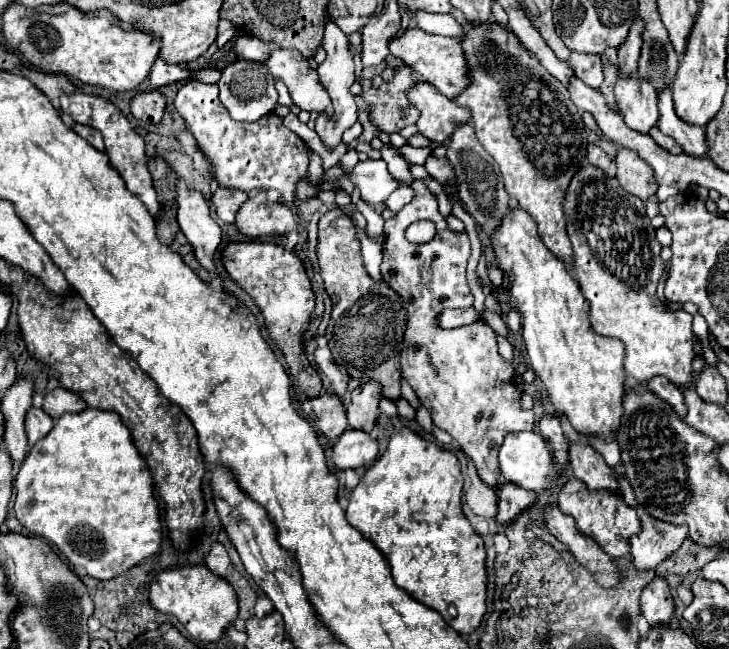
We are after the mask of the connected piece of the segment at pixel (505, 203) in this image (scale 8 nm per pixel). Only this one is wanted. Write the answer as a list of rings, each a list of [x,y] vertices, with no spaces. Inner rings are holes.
[[[462,124],[452,134],[446,150],[448,150],[446,158],[450,160],[450,164],[454,166],[456,176],[458,176],[460,202],[464,204],[466,212],[476,220],[478,228],[490,236],[494,232],[494,228],[500,228],[502,220],[510,212],[510,196],[504,190],[498,164],[494,164],[494,158],[490,154],[486,154],[486,150],[480,146],[480,142],[474,134],[474,126],[470,126],[470,124]]]

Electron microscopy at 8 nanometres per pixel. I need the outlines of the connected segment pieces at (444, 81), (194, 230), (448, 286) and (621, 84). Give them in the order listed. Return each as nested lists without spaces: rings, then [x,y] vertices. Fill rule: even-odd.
[[[412,28],[412,30],[406,30],[400,38],[394,38],[390,42],[390,52],[396,58],[410,64],[410,68],[414,68],[414,72],[420,78],[434,84],[450,100],[454,100],[458,96],[458,92],[462,92],[468,86],[468,62],[464,58],[464,52],[462,52],[458,38],[434,36],[434,34],[428,34],[420,28]]]
[[[176,188],[178,194],[178,224],[194,248],[196,260],[212,274],[218,276],[214,254],[222,242],[222,230],[210,216],[210,208],[200,192]]]
[[[414,180],[412,184],[416,198],[414,204],[408,204],[398,212],[392,220],[386,220],[384,232],[384,260],[380,264],[380,272],[384,282],[394,288],[400,298],[402,306],[408,312],[408,326],[404,332],[404,344],[402,344],[402,376],[412,386],[416,396],[420,398],[422,406],[432,414],[432,420],[438,428],[446,430],[464,450],[464,454],[474,462],[478,476],[486,486],[496,490],[500,486],[500,466],[498,466],[498,450],[502,446],[502,440],[508,432],[522,432],[522,430],[534,430],[534,412],[524,412],[520,406],[522,390],[518,390],[514,382],[514,368],[502,356],[498,354],[496,346],[496,334],[490,326],[484,322],[474,322],[464,328],[444,330],[438,324],[438,314],[446,308],[470,308],[474,304],[474,296],[470,292],[468,280],[466,280],[466,262],[470,256],[470,242],[464,232],[454,232],[448,228],[446,218],[438,212],[436,196],[426,188],[424,182]],[[416,220],[430,220],[436,224],[436,234],[426,244],[414,244],[408,242],[404,232],[406,228]]]
[[[620,76],[614,94],[624,122],[630,128],[648,134],[652,128],[658,126],[658,96],[654,94],[650,82],[638,80],[636,76]]]

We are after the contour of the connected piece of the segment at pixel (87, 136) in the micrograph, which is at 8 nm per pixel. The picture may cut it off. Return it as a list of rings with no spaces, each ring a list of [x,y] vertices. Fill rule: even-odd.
[[[74,124],[74,132],[78,136],[82,136],[86,142],[90,142],[96,150],[102,150],[104,152],[104,140],[102,140],[102,136],[100,136],[100,132],[96,128],[82,126],[82,124]]]

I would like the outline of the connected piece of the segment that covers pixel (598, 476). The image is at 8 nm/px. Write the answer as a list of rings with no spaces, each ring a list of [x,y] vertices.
[[[570,442],[570,466],[574,476],[582,480],[590,490],[618,492],[618,472],[610,468],[604,458],[588,444]]]

